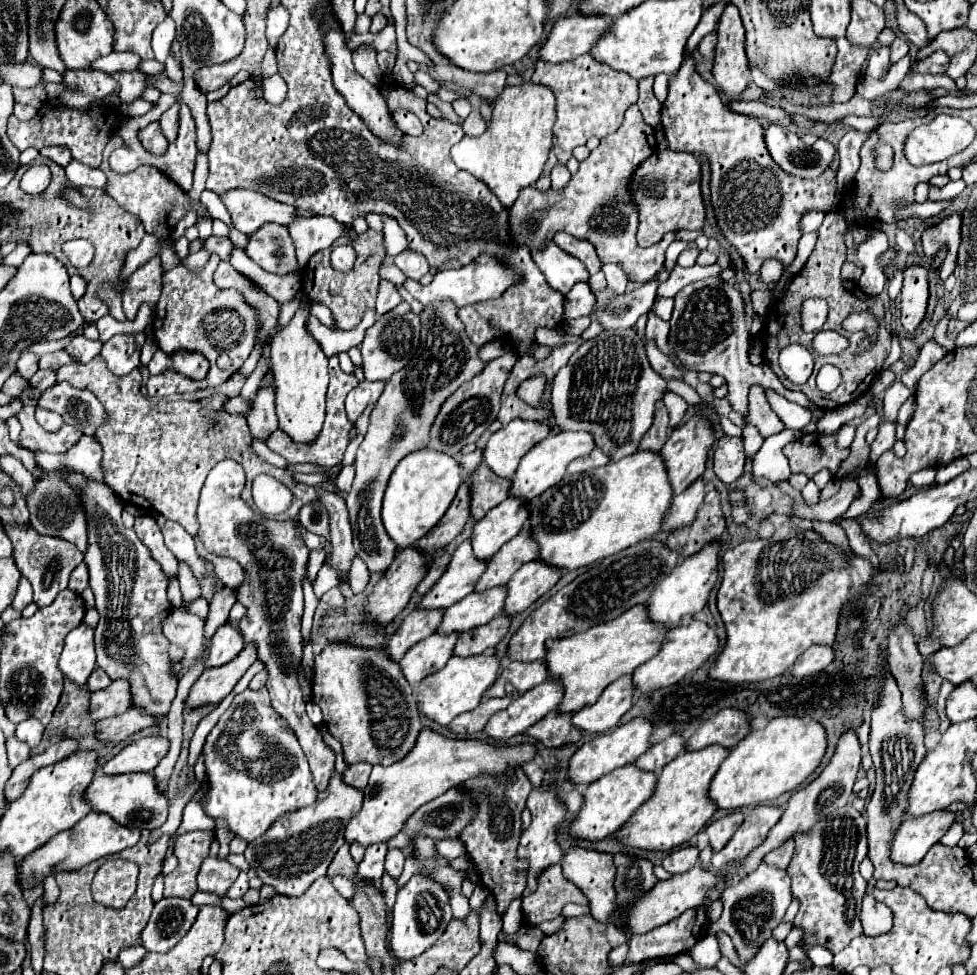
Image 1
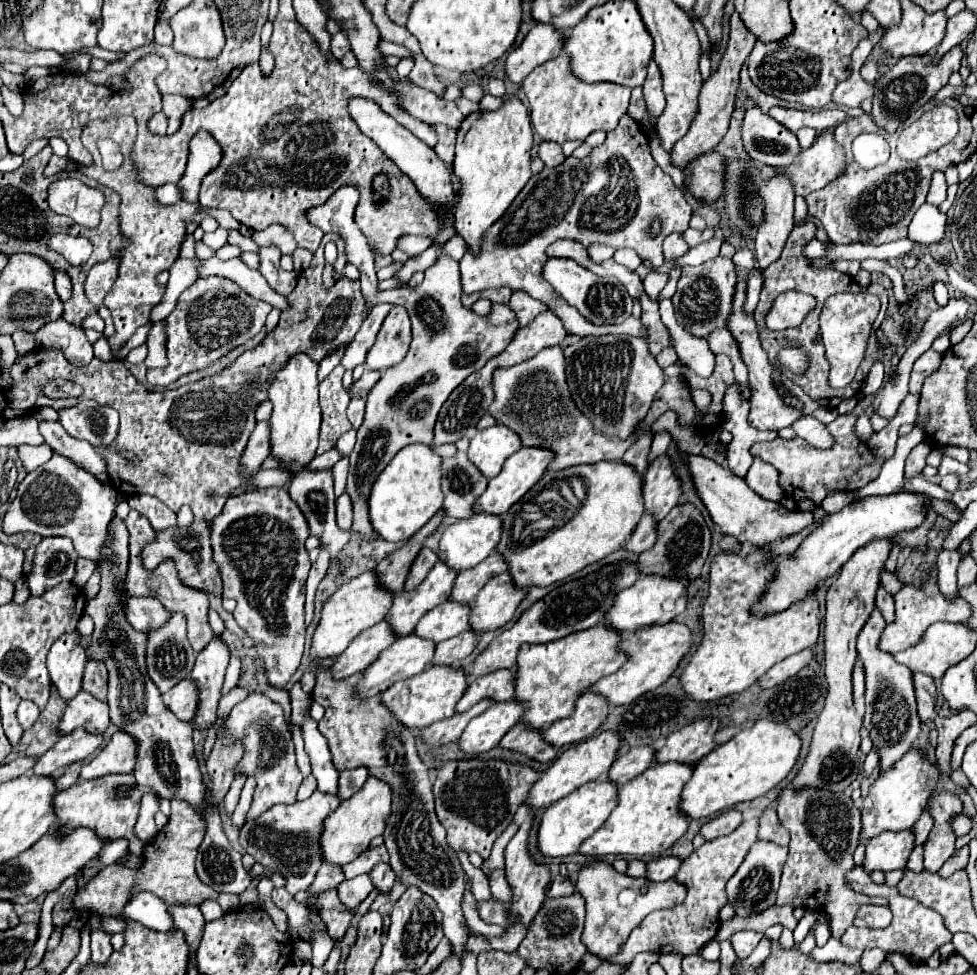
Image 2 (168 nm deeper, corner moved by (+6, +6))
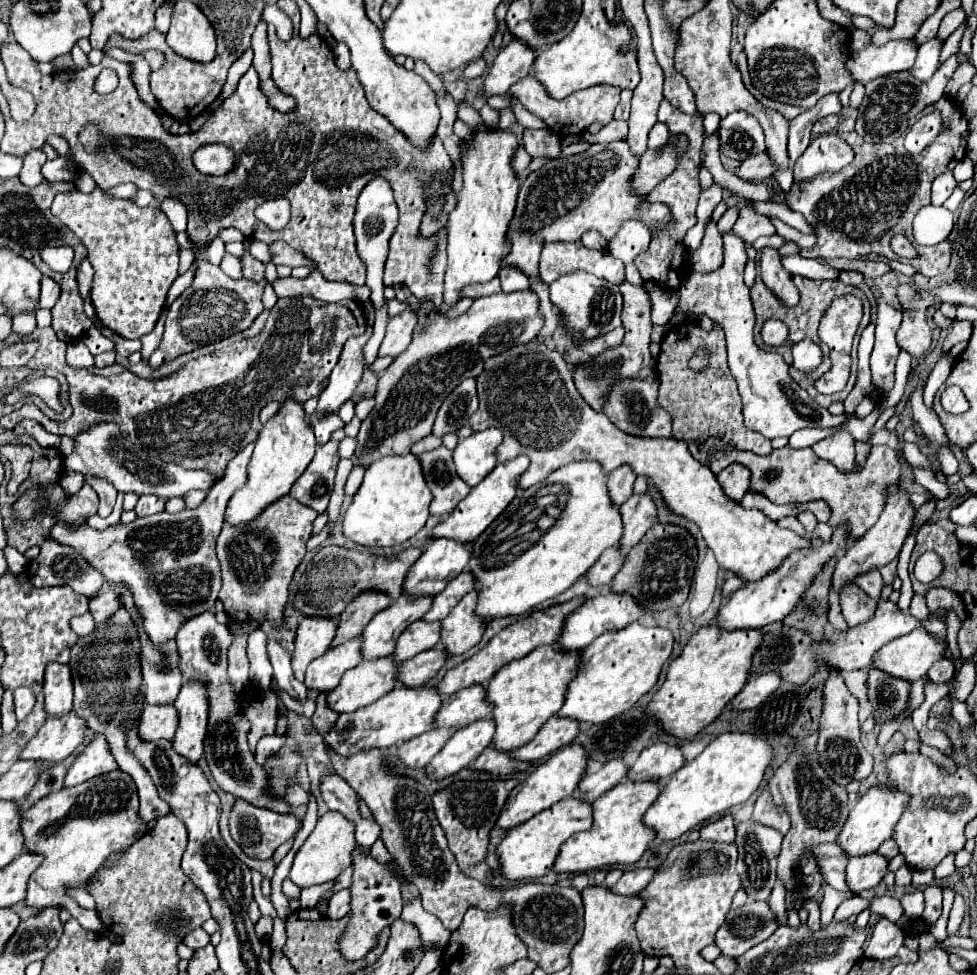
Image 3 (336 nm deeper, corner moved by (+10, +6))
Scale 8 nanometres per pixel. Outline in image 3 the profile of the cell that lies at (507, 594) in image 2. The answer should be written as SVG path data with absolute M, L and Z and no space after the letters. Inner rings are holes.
M471 591L441 621L439 645L445 649L449 657L463 655L465 651L469 651L473 645L479 643L485 631L483 619L477 619L475 615L475 603L477 603L477 591Z

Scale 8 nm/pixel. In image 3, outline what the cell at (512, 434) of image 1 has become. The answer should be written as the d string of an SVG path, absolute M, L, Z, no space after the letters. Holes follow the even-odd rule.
M485 429L457 443L453 449L455 471L469 487L481 483L485 475L497 465L495 449L501 445L501 439L501 431Z

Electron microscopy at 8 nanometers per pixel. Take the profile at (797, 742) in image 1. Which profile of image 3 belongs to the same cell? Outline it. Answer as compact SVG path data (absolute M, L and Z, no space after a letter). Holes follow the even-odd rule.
M749 733L717 735L701 755L669 777L655 803L643 815L645 827L655 831L657 841L679 839L683 833L709 821L709 817L747 801L757 791L771 759L773 749L761 737Z

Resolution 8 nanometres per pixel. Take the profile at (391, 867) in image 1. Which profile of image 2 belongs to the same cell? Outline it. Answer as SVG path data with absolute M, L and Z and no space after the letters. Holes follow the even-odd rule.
M377 863L377 867L373 867L369 875L373 879L373 885L379 887L383 893L387 893L395 881L395 873L389 863Z

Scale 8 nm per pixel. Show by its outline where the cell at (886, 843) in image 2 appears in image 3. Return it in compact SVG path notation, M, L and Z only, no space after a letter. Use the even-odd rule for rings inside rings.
M871 853L865 857L851 857L847 863L847 887L853 895L873 889L887 873L887 859Z

